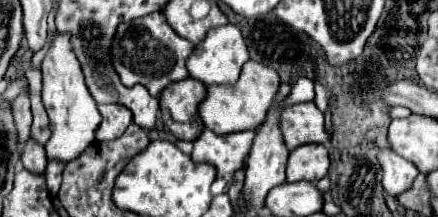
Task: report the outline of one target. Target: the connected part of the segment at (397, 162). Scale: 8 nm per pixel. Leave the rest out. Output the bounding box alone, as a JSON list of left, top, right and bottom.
[380,148,418,196]

